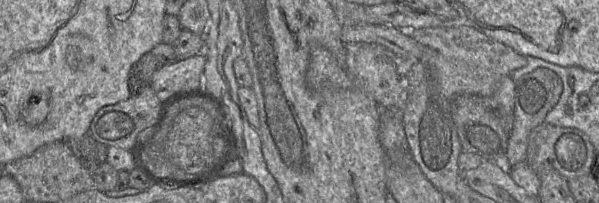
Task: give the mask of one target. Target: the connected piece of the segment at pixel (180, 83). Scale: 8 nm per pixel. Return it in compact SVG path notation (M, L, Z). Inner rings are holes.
M197 54L175 63L161 65L153 74L149 85L160 101L193 91L201 90L203 85L206 56Z

